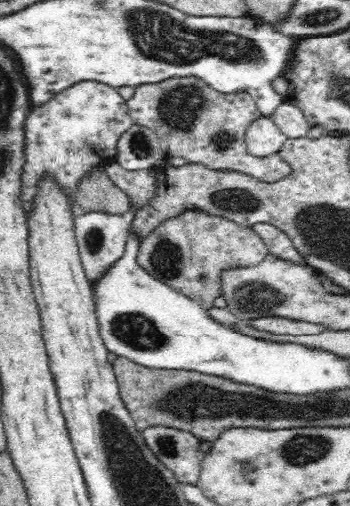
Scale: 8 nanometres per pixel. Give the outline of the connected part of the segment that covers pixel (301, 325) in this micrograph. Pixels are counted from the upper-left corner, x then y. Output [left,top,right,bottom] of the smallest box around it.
[250,316,327,335]

